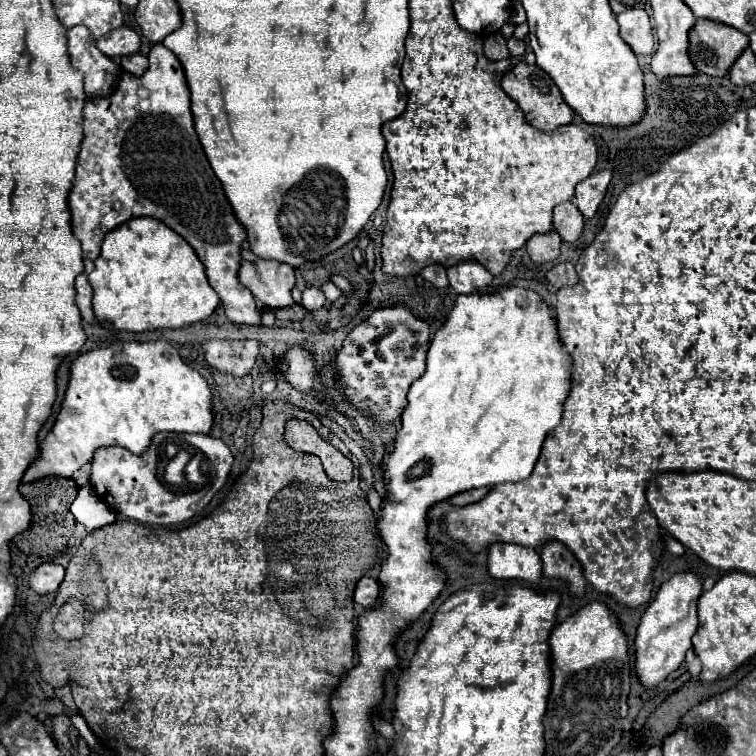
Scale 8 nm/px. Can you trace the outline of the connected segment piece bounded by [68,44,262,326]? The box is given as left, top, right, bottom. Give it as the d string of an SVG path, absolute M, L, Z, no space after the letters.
M156 44L148 54L150 66L142 76L130 76L124 73L116 90L106 98L90 98L84 106L82 130L84 138L76 162L76 178L68 196L72 230L82 244L82 256L96 260L104 236L126 220L150 216L168 224L178 232L198 254L206 268L210 286L220 296L224 314L230 322L260 326L260 312L256 308L254 296L238 280L240 266L240 244L246 240L246 230L236 220L220 180L214 176L204 150L198 142L192 112L190 112L190 92L182 64L176 60L176 54L170 52L164 44Z

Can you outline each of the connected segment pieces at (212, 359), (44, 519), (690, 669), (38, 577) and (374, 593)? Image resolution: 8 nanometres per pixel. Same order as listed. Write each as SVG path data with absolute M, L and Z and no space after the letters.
M206 340L202 350L212 368L238 378L248 376L258 358L256 340Z
M48 476L48 478L42 478L38 482L32 482L32 484L22 484L20 492L30 502L34 520L32 520L32 526L28 532L14 538L16 546L24 554L38 554L38 556L60 554L66 548L70 536L74 534L74 516L70 512L70 504L78 496L78 484L70 478Z
M693 648L687 651L685 656L685 662L687 664L687 672L692 678L696 679L702 670L702 665L700 660L694 653Z
M44 562L30 576L30 586L38 594L56 592L60 588L62 580L64 580L64 574L66 574L66 568L62 564L58 564L58 562Z
M364 576L360 578L360 582L356 584L356 592L354 592L354 602L364 606L364 608L372 608L378 602L380 596L380 586L374 578Z

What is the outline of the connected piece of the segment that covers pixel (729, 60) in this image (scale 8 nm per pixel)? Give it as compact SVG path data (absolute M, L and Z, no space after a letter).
M696 20L690 30L690 54L694 66L708 76L726 76L736 58L748 48L748 36L714 24L712 20Z

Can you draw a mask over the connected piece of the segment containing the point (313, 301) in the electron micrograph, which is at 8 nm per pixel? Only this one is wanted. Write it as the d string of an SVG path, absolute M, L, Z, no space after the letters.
M310 286L310 288L306 288L306 290L302 292L302 306L304 306L308 312L320 310L320 308L324 306L324 302L326 302L326 298L324 298L322 290L316 288L316 286Z

